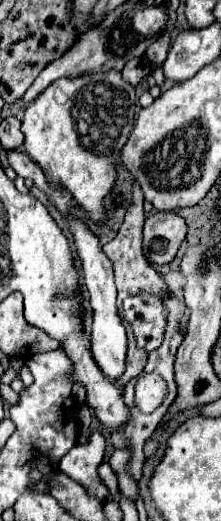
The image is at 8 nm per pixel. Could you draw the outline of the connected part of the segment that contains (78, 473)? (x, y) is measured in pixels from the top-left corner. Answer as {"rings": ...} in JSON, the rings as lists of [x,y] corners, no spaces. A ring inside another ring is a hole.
{"rings":[[[91,429],[87,443],[77,443],[59,463],[59,471],[83,485],[87,493],[99,501],[109,501],[111,493],[99,477],[99,465],[105,457],[105,437],[99,429]]]}

